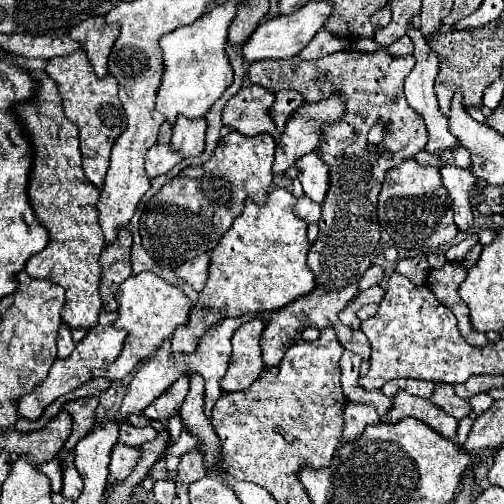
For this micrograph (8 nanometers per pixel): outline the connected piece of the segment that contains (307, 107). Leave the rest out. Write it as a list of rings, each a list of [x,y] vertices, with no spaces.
[[[333,95],[321,103],[305,103],[281,135],[275,149],[273,175],[283,175],[297,159],[315,151],[321,141],[321,125],[341,119],[341,113],[345,113],[345,103],[339,95]]]

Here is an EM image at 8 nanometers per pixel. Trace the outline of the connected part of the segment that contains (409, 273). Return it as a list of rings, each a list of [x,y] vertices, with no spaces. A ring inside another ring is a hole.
[[[421,255],[421,257],[413,257],[413,259],[401,259],[397,263],[397,273],[409,277],[415,285],[421,285],[427,281],[427,275],[429,275],[429,265],[427,265],[427,257]]]

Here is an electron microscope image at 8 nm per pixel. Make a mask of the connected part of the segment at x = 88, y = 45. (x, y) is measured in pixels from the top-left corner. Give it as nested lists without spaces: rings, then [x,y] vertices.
[[[89,17],[81,25],[75,25],[71,29],[71,37],[79,43],[83,43],[83,49],[99,77],[105,77],[107,73],[107,57],[111,53],[111,47],[119,35],[119,25],[109,25],[105,17]]]

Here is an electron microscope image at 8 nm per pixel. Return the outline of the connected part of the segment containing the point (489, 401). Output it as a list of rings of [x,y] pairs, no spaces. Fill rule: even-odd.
[[[489,393],[479,395],[479,397],[471,399],[471,405],[473,405],[473,413],[475,413],[475,417],[479,417],[481,413],[485,413],[485,411],[493,405],[493,397],[491,397]]]

